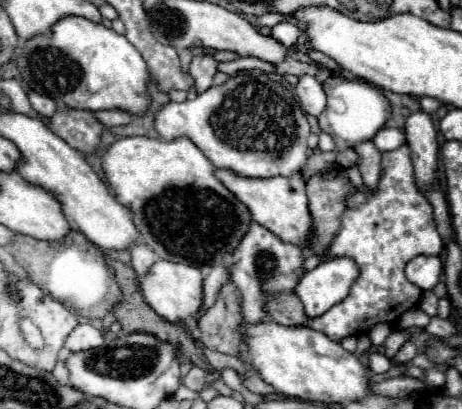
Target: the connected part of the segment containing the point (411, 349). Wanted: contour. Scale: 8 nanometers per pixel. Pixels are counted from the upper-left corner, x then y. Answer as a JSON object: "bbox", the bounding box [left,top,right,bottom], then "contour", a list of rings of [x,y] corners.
{"bbox":[393,340,417,364],"contour":[[[407,340],[393,360],[397,360],[399,364],[407,364],[407,362],[411,362],[415,358],[415,354],[417,354],[417,346],[411,340]]]}

